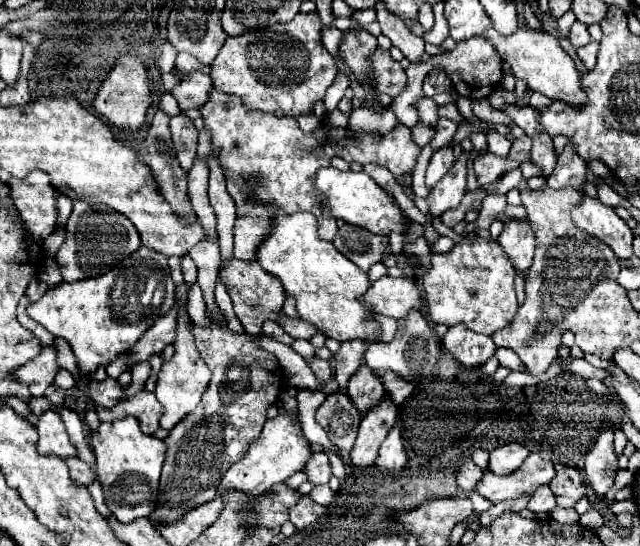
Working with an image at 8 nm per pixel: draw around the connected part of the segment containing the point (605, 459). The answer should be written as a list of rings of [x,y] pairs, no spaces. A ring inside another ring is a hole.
[[[602,430],[586,456],[586,480],[598,496],[606,496],[606,492],[614,486],[614,476],[620,470],[618,458],[614,454],[614,430]]]

